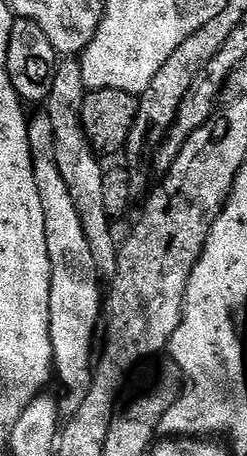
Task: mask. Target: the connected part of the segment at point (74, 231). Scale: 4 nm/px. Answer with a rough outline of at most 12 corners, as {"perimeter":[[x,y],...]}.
{"perimeter":[[48,114],[29,119],[51,261],[56,378],[93,383],[103,287],[59,173]]}

